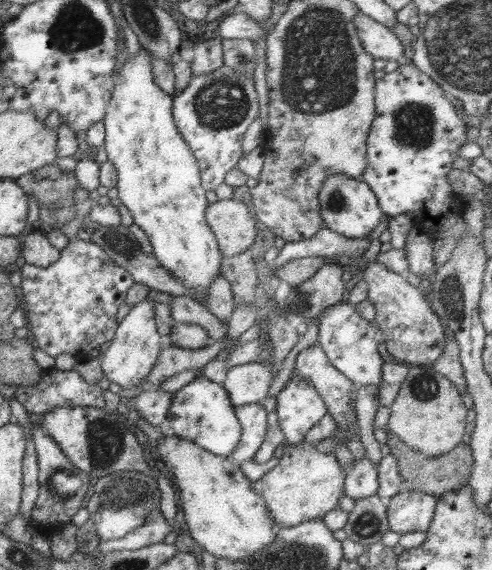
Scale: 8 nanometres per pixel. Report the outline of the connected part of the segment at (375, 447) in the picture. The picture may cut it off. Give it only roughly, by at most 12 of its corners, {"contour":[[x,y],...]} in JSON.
{"contour":[[379,388],[356,392],[357,425],[365,453],[376,467],[383,458],[374,439]]}

